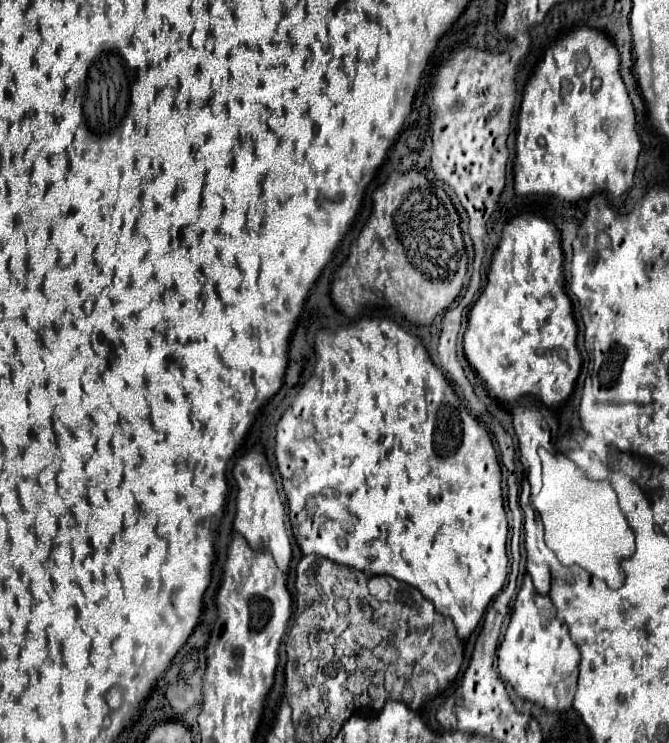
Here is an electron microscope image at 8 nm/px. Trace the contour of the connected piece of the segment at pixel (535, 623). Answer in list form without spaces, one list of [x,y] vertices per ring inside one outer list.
[[[526,575],[516,595],[514,613],[504,641],[498,649],[498,671],[502,673],[502,679],[506,679],[522,699],[538,703],[550,713],[560,713],[572,707],[578,661],[580,651],[570,639],[568,627],[556,619],[556,607],[550,597],[536,593],[532,579]]]

